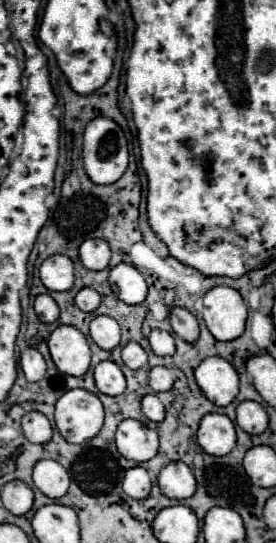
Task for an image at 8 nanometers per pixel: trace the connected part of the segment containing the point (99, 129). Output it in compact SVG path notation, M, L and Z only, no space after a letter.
M95 117L85 127L83 167L91 181L109 185L121 179L129 163L127 139L121 127L107 117Z

